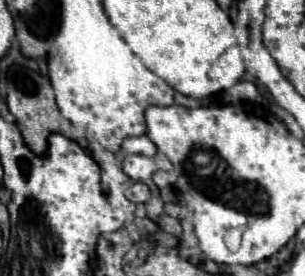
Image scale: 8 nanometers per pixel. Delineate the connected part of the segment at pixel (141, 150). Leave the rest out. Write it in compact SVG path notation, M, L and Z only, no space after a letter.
M141 135L141 137L127 137L123 141L123 149L127 153L139 153L139 155L147 155L147 157L153 157L157 153L157 147L155 143L147 137L147 135Z

